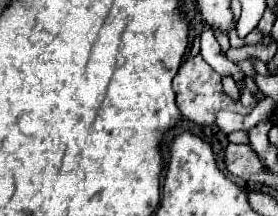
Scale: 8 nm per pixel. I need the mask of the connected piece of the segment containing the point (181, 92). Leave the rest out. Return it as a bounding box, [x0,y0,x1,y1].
[174,57,252,125]

